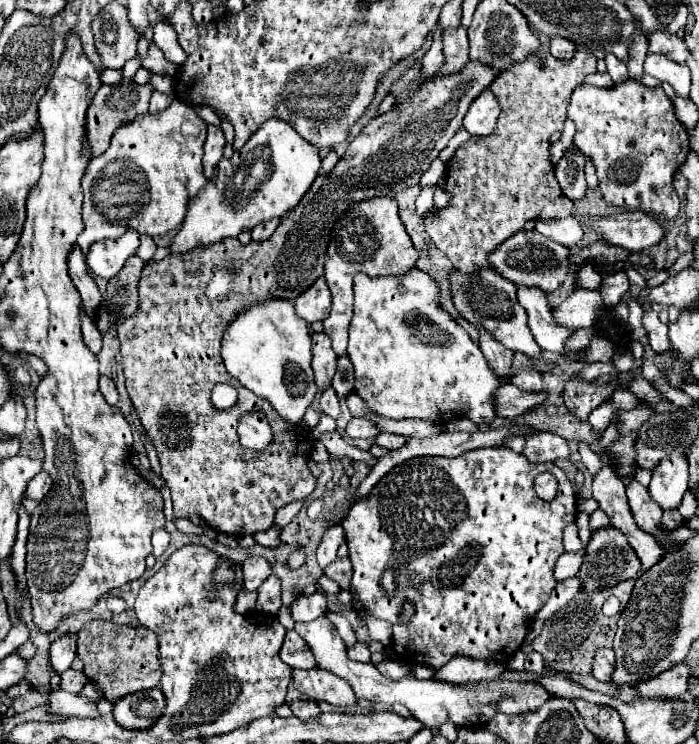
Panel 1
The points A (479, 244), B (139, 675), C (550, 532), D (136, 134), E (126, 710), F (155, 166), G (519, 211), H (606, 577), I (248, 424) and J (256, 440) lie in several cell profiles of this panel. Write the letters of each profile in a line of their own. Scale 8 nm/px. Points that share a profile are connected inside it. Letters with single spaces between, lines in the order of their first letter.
A G
B
C
D F
E
H
I J

